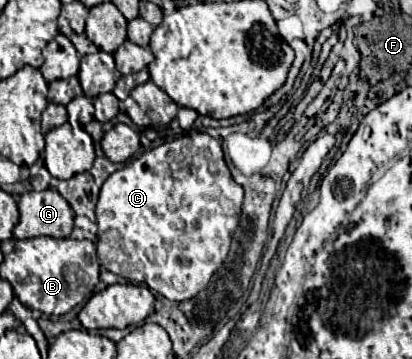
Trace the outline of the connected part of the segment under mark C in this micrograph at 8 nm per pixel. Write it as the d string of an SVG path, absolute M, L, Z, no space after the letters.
M190 132L178 140L166 142L144 152L124 168L116 170L102 184L96 204L98 224L98 260L100 266L132 280L146 284L172 302L186 302L202 292L214 272L222 266L230 252L232 232L236 232L244 204L244 188L234 182L224 160L222 140L208 132Z

